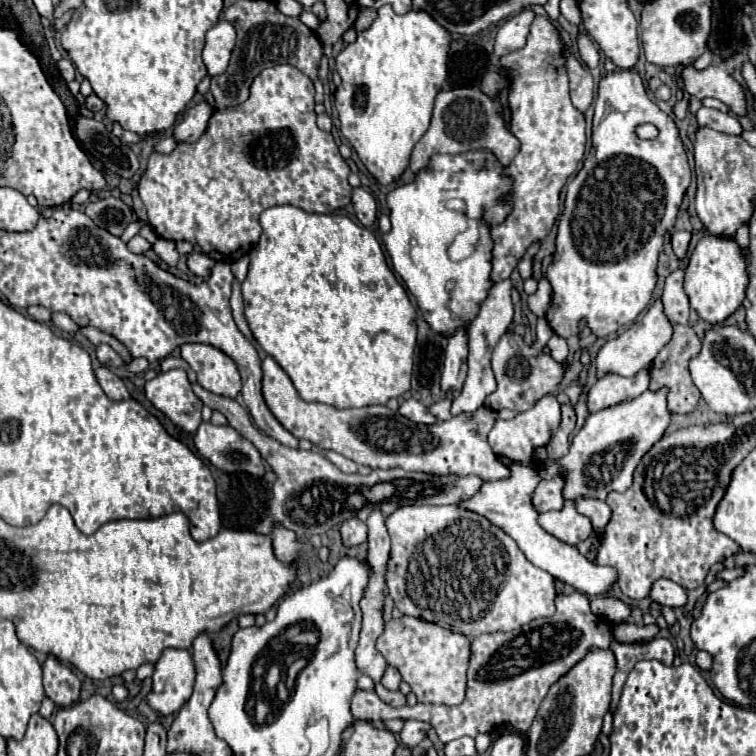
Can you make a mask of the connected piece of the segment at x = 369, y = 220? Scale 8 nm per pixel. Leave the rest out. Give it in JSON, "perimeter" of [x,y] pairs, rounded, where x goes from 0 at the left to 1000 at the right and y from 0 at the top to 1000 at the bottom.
{"perimeter":[[[467,249],[467,275],[470,275],[470,286],[475,288],[475,294],[480,299],[485,299],[485,302],[493,299],[499,272],[488,254],[483,254],[480,249]]]}

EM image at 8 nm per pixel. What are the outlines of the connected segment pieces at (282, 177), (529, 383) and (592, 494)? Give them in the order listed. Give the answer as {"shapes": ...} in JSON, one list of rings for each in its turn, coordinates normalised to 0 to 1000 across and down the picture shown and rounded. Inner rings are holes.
{"shapes":[[[[372,85],[372,87],[361,87],[361,90],[353,90],[348,93],[343,101],[335,103],[332,108],[332,124],[329,124],[329,132],[324,132],[321,138],[311,140],[311,143],[298,143],[298,146],[284,146],[284,151],[279,153],[276,159],[276,167],[271,172],[271,177],[261,185],[261,188],[253,188],[253,190],[237,190],[226,204],[202,204],[197,209],[197,220],[192,225],[192,230],[187,233],[184,238],[184,257],[187,257],[187,265],[194,275],[194,288],[197,288],[197,296],[200,302],[208,307],[208,312],[213,315],[221,315],[221,317],[247,317],[253,323],[261,323],[274,339],[279,339],[282,344],[292,344],[292,347],[303,347],[308,349],[311,344],[321,341],[324,336],[329,336],[332,328],[337,328],[337,323],[343,320],[343,312],[345,312],[345,299],[343,299],[343,283],[356,275],[356,272],[366,272],[366,270],[385,270],[385,272],[393,272],[403,280],[417,280],[417,283],[435,283],[446,275],[454,275],[464,267],[464,246],[459,241],[459,233],[462,233],[462,220],[459,214],[451,209],[448,198],[446,198],[446,190],[440,185],[440,180],[435,175],[427,175],[419,169],[417,164],[417,119],[414,119],[414,108],[401,98],[396,95],[396,90],[390,87],[382,87],[382,85]]],[[[718,423],[716,429],[716,450],[710,450],[708,458],[694,458],[692,447],[681,439],[668,439],[660,450],[660,455],[652,463],[649,484],[657,500],[657,516],[644,524],[644,537],[652,542],[673,540],[679,545],[694,545],[700,542],[713,526],[721,521],[729,521],[737,516],[742,500],[745,500],[745,484],[734,479],[729,471],[718,468],[716,460],[724,455],[724,450],[731,444],[729,431]]],[[[880,513],[869,519],[856,516],[840,529],[821,532],[816,537],[779,548],[776,561],[761,574],[753,598],[739,608],[724,608],[718,616],[713,616],[713,630],[718,635],[742,630],[747,638],[745,659],[755,664],[763,664],[766,659],[800,661],[808,648],[827,651],[837,638],[837,624],[845,608],[877,577],[880,566],[885,563],[885,542],[880,524]]]]}

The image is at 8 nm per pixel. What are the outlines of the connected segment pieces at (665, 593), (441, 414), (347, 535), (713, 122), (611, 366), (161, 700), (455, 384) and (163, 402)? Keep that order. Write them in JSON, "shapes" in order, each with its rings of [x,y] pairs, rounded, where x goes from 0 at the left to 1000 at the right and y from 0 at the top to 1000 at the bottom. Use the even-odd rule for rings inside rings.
{"shapes":[[[[872,765],[866,767],[866,772],[861,775],[861,783],[858,783],[858,791],[874,802],[888,802],[888,804],[896,804],[896,802],[903,802],[909,796],[909,783],[888,770],[888,767],[880,767],[880,765]]],[[[586,526],[581,532],[575,532],[567,542],[581,553],[581,556],[594,556],[599,548],[597,548],[597,526]]],[[[464,685],[464,688],[454,690],[451,714],[454,714],[454,722],[459,722],[459,725],[485,717],[485,696],[483,696],[483,690],[478,690],[475,685]]],[[[925,143],[925,148],[919,151],[925,167],[935,167],[951,175],[962,175],[962,177],[980,177],[980,164],[975,161],[975,156],[970,156],[967,151],[956,151],[951,146],[943,143]]],[[[866,399],[851,418],[851,423],[843,423],[835,434],[829,434],[824,442],[819,442],[816,447],[803,450],[792,468],[790,468],[790,500],[800,497],[803,492],[813,492],[819,497],[840,497],[843,492],[848,492],[851,487],[856,487],[856,481],[864,479],[864,474],[872,468],[872,463],[888,450],[888,426],[880,421],[877,415],[877,405],[874,399]]],[[[221,857],[205,878],[202,910],[194,929],[213,944],[234,942],[253,921],[258,905],[258,878],[250,860]]],[[[618,431],[604,434],[594,444],[589,463],[589,489],[583,500],[583,516],[610,513],[618,497]]],[[[239,487],[213,492],[192,508],[194,529],[229,561],[255,574],[266,561],[269,532],[258,524],[247,492]]]]}

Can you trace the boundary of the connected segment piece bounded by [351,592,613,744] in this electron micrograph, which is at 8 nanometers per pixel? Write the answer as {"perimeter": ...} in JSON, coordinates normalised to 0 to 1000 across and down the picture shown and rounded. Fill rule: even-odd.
{"perimeter":[[[769,783],[739,786],[734,791],[737,810],[726,817],[710,823],[710,833],[679,833],[679,836],[649,836],[636,839],[623,847],[623,876],[618,889],[618,915],[607,934],[578,934],[578,931],[549,931],[517,937],[504,929],[496,913],[470,913],[464,923],[467,950],[480,950],[499,955],[501,950],[517,952],[557,952],[567,955],[583,981],[597,981],[607,974],[628,976],[636,968],[652,968],[663,958],[673,958],[687,968],[697,968],[716,926],[724,921],[726,910],[747,894],[782,857],[806,857],[811,839],[808,823],[787,815],[779,804],[779,794]]]}

